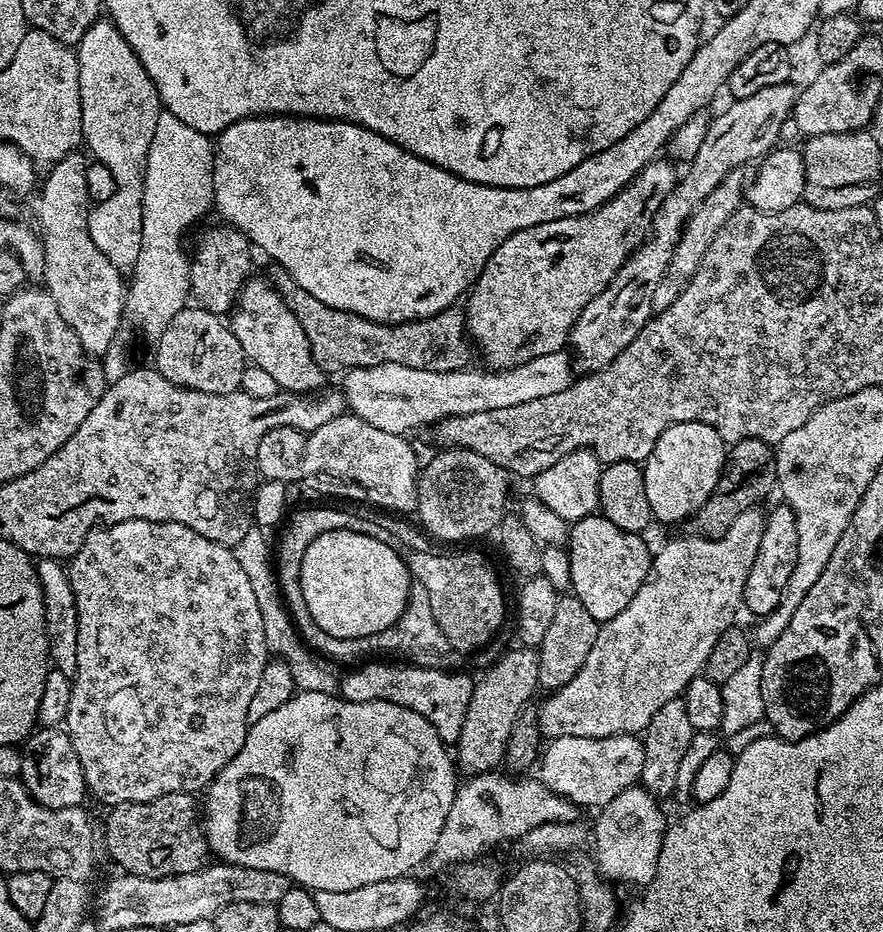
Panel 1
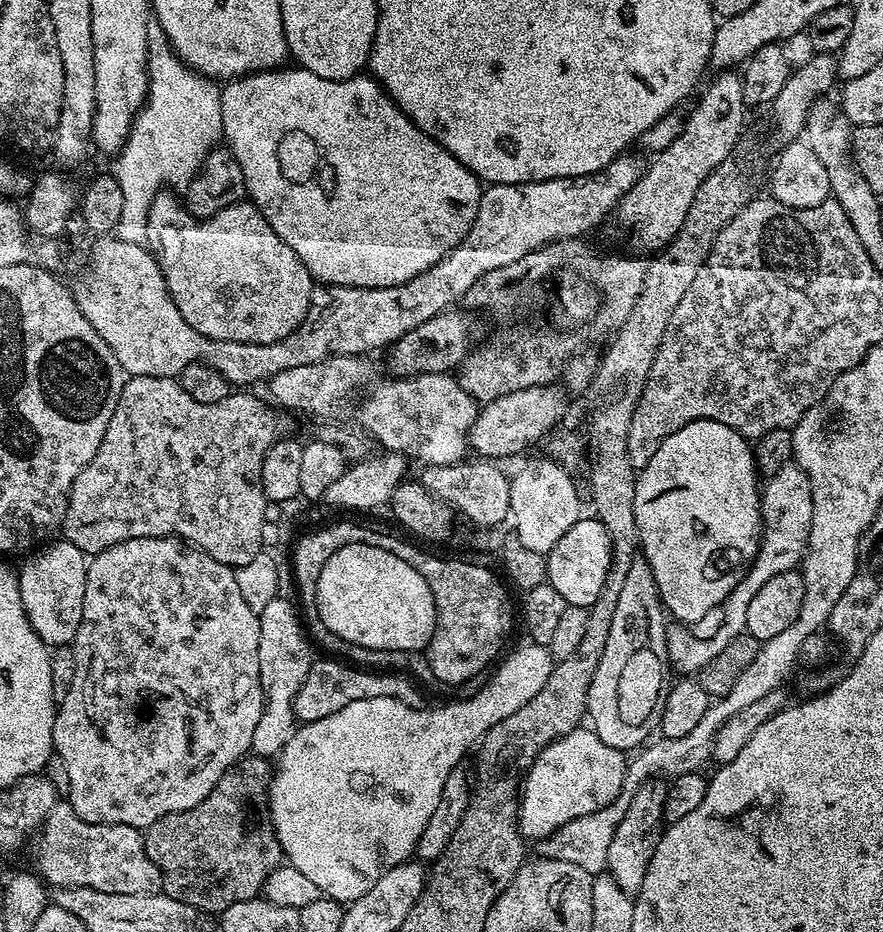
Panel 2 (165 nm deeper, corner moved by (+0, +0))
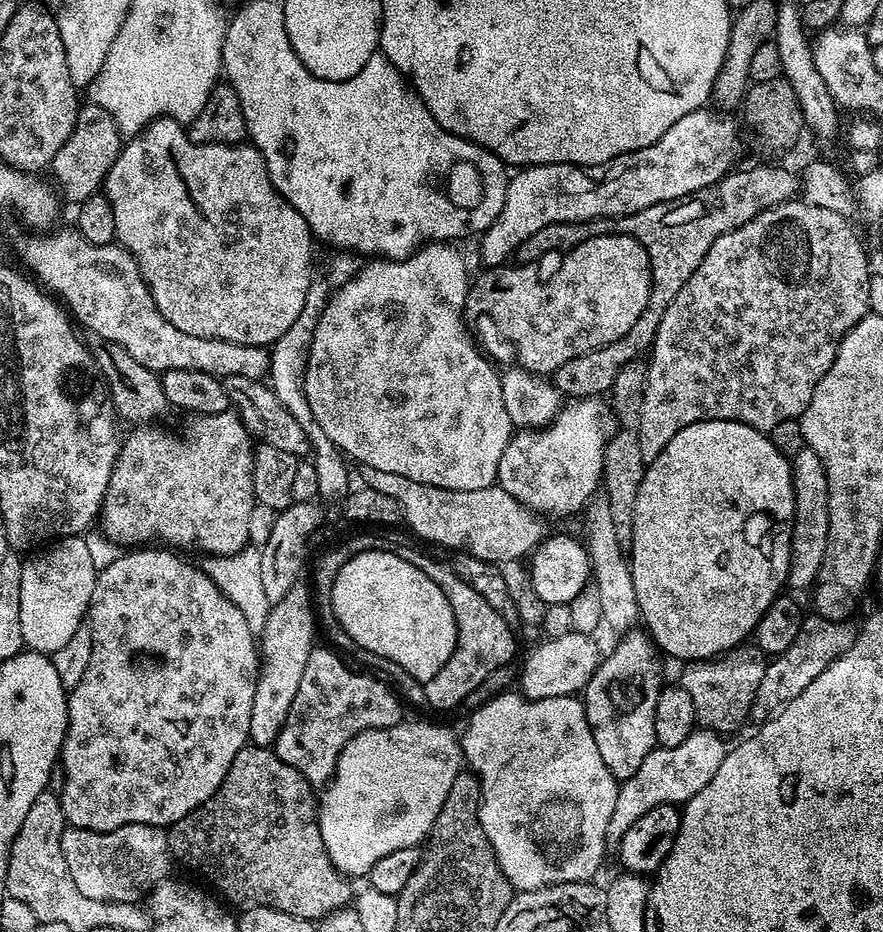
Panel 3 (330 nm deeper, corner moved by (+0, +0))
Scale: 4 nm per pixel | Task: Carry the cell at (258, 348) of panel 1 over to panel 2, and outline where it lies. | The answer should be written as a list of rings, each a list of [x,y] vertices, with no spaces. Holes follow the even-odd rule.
[[[168,190],[160,192],[156,196],[148,215],[146,244],[152,255],[160,262],[160,269],[166,278],[166,286],[170,290],[170,298],[174,302],[174,306],[178,306],[182,318],[186,318],[186,322],[191,328],[198,330],[198,334],[209,336],[211,340],[241,340],[251,344],[269,344],[275,340],[286,338],[286,334],[294,331],[302,322],[302,318],[306,318],[308,302],[312,299],[314,281],[312,275],[308,273],[308,267],[302,262],[302,258],[298,258],[298,254],[294,254],[294,250],[290,250],[290,246],[286,246],[286,242],[282,242],[282,238],[278,238],[278,234],[274,234],[272,227],[264,220],[263,214],[251,202],[232,204],[208,220],[198,220],[189,216],[183,203],[177,197],[175,200],[172,196],[175,195]]]

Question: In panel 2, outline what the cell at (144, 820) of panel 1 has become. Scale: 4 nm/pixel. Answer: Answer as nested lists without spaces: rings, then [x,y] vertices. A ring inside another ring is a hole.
[[[249,754],[222,774],[218,786],[214,786],[198,806],[166,814],[143,829],[146,854],[150,854],[150,862],[158,866],[163,895],[186,902],[186,906],[194,906],[200,912],[219,914],[226,906],[234,906],[234,902],[255,900],[263,893],[266,878],[282,863],[280,843],[268,810],[268,783],[273,771],[273,765],[265,757]]]

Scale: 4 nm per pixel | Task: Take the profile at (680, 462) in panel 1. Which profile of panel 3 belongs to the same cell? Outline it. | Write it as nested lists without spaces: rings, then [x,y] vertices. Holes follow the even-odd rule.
[[[703,420],[686,426],[686,430],[678,430],[678,434],[674,434],[674,438],[666,442],[666,450],[662,450],[658,458],[647,461],[644,477],[638,486],[638,498],[634,498],[632,515],[630,563],[634,578],[634,594],[638,598],[640,620],[657,649],[665,657],[673,656],[674,659],[680,660],[679,662],[691,662],[711,660],[713,656],[721,656],[723,652],[739,648],[745,643],[755,633],[762,614],[766,614],[768,607],[776,601],[776,597],[781,595],[782,589],[787,585],[795,521],[792,465],[789,457],[776,449],[771,435],[733,420]]]

